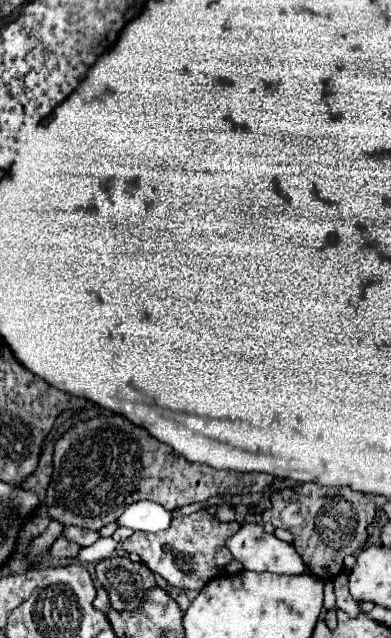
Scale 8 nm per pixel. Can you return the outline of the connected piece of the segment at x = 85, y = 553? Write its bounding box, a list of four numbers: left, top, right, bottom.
[73,538,117,564]

